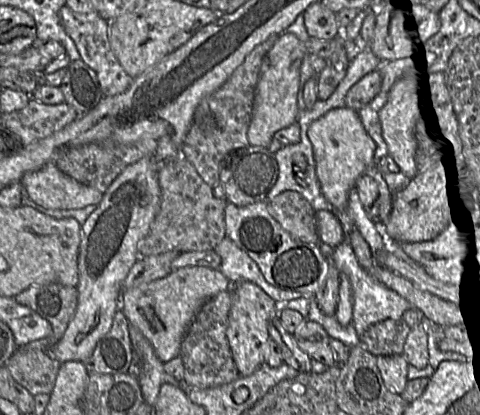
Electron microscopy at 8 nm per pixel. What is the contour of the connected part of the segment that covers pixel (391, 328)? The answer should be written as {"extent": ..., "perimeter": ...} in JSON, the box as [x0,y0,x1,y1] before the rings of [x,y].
{"extent":[359,319,411,356],"perimeter":[[[386,319],[371,325],[359,337],[362,344],[375,356],[400,355],[411,328],[402,319]]]}

